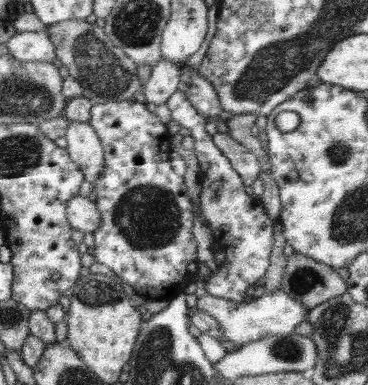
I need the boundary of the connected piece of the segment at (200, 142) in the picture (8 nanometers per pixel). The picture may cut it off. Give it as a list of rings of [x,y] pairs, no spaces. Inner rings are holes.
[[[177,90],[167,101],[166,104],[171,110],[171,117],[178,121],[181,127],[187,128],[191,132],[191,136],[195,139],[194,153],[200,165],[200,183],[201,191],[199,199],[192,201],[193,212],[198,215],[203,215],[210,227],[213,235],[213,243],[221,247],[225,251],[225,261],[219,265],[219,269],[215,273],[211,273],[209,279],[204,280],[207,293],[221,297],[234,302],[242,302],[249,298],[250,291],[261,282],[269,267],[269,255],[273,251],[275,238],[273,238],[274,220],[269,217],[263,208],[261,199],[255,195],[249,196],[245,192],[245,185],[237,171],[231,166],[229,159],[219,150],[212,141],[212,136],[205,131],[207,120],[187,99],[187,96]]]

